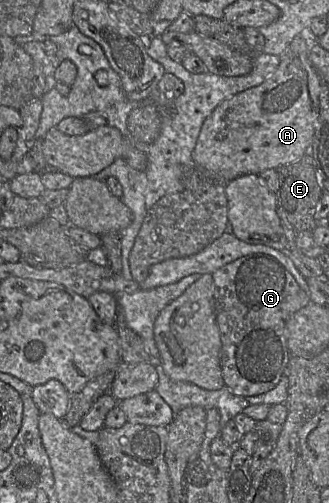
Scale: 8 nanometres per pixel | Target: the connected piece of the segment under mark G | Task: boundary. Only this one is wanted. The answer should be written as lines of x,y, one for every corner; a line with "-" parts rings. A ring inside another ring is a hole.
256,253
240,257
214,273
216,321
220,330
220,365
225,386
236,396
253,397
267,393
279,383
290,359
285,327
289,318
311,300
292,274
274,257

